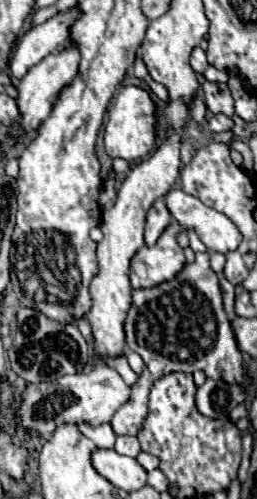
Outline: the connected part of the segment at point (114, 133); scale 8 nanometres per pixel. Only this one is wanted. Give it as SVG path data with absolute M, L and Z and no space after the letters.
M121 87L113 97L107 123L105 123L105 151L111 159L121 157L125 161L139 161L155 145L155 105L147 91L139 87Z

